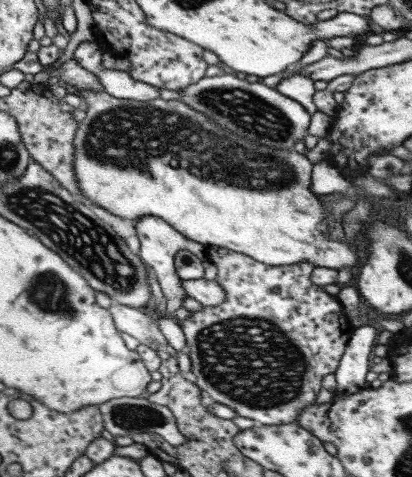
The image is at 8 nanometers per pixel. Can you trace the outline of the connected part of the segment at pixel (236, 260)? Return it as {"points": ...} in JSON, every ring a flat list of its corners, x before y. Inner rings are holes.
{"points":[[212,245,206,247,207,260,217,266,218,272,215,281,224,289,225,299,219,305,213,307,203,306,200,311,190,312,186,320,177,320,186,337,188,345,185,351,191,358,191,371,196,376,195,383,201,388,202,393,210,396,212,400,229,406,238,416,250,418,250,420,255,420,261,425,282,425,296,422,297,416,308,405,314,404,318,392,322,390,321,382,324,376,334,373,338,368,348,340,350,340,356,328,350,322,339,299,326,292,323,286,318,286,311,281,312,271,316,267,314,263,302,261,284,266,270,266,233,250]]}

